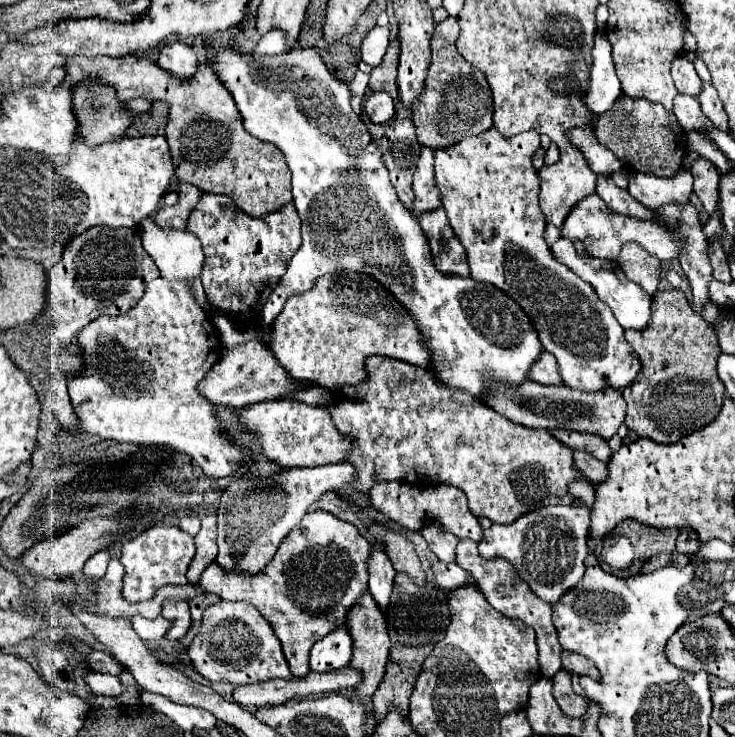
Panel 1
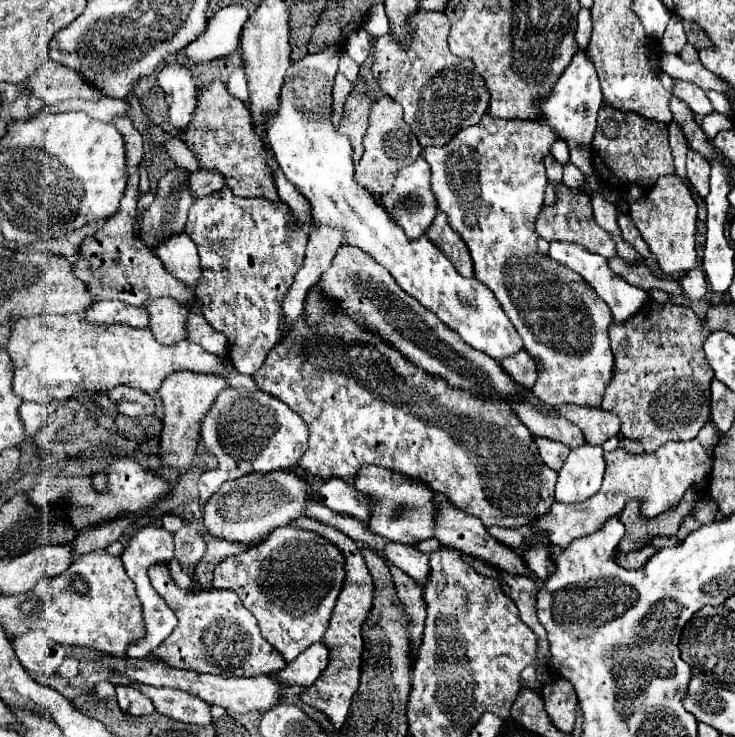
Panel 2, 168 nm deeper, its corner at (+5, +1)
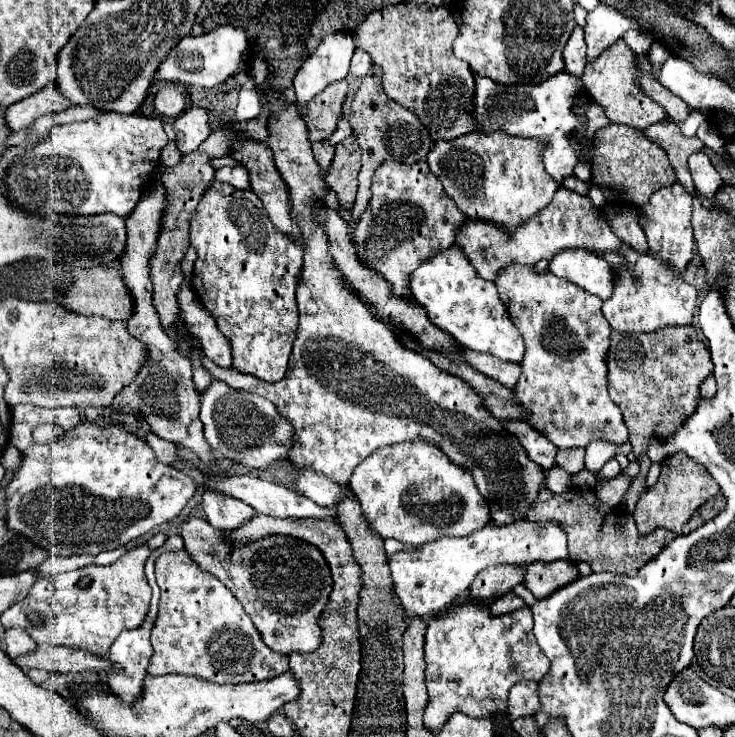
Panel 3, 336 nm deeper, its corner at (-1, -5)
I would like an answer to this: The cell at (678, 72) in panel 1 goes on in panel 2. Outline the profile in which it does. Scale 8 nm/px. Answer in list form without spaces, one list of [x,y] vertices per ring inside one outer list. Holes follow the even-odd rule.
[[[673,80],[673,82],[675,82],[673,94],[677,98],[685,100],[695,114],[699,114],[699,116],[713,114],[713,106],[711,106],[709,98],[705,96],[705,92],[701,88],[697,88],[697,86],[685,86],[685,82],[679,82],[679,80]]]

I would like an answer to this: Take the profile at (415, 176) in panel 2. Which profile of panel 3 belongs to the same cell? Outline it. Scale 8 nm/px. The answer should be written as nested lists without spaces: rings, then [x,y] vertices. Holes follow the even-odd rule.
[[[389,160],[375,170],[371,188],[373,198],[369,208],[363,212],[359,224],[351,228],[359,248],[359,258],[381,272],[383,278],[393,284],[395,294],[413,298],[407,284],[409,272],[433,254],[449,248],[455,242],[457,226],[467,218],[443,192],[441,182],[433,176],[425,162],[407,166]]]

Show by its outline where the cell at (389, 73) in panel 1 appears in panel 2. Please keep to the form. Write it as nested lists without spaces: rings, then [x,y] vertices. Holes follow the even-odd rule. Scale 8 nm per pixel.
[[[359,78],[359,82],[355,84],[355,90],[351,94],[351,98],[345,104],[345,112],[343,118],[339,122],[339,132],[345,134],[351,140],[353,146],[353,162],[357,164],[357,160],[363,154],[363,136],[367,130],[367,118],[369,118],[369,104],[371,104],[371,96],[369,96],[369,88],[363,84],[363,80]]]

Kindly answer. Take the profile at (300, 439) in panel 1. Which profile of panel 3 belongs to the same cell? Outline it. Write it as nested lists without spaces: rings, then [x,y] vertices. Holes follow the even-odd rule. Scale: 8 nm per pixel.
[[[213,382],[201,398],[201,422],[205,440],[219,456],[233,460],[247,468],[267,468],[289,458],[295,446],[295,426],[281,416],[275,404],[267,398],[243,390],[235,390],[223,382]]]

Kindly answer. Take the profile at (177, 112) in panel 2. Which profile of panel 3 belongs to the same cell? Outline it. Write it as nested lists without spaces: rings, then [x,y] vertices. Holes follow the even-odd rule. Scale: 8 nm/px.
[[[195,104],[189,106],[181,116],[175,118],[173,130],[177,136],[177,148],[181,150],[181,154],[195,152],[195,148],[199,148],[199,144],[207,140],[207,136],[211,134],[207,110]]]

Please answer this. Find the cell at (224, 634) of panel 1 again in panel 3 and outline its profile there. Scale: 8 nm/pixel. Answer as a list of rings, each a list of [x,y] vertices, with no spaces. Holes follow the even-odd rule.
[[[167,552],[155,560],[155,576],[161,588],[161,602],[159,602],[159,616],[151,630],[151,644],[153,644],[153,658],[149,662],[147,672],[151,676],[163,674],[185,674],[197,676],[215,684],[241,684],[241,682],[261,682],[275,678],[289,670],[289,658],[273,652],[263,640],[259,630],[255,628],[249,614],[243,610],[241,602],[219,582],[215,576],[201,572],[187,552]]]

